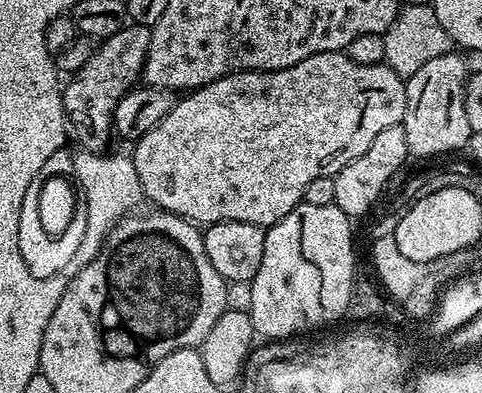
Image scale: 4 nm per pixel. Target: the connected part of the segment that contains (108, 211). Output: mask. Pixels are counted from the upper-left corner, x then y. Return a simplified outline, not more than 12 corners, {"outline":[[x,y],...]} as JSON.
{"outline":[[75,154],[86,216],[72,273],[145,200],[131,156]]}

